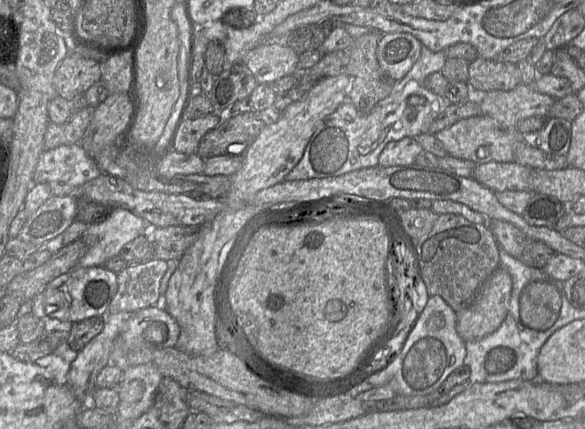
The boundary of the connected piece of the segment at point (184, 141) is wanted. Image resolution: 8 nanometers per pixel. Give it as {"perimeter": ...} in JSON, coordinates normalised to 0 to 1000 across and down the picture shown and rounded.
{"perimeter":[[[362,263],[332,280],[311,282],[299,312],[294,347],[313,359],[335,359],[344,324],[378,287],[381,270]]]}

